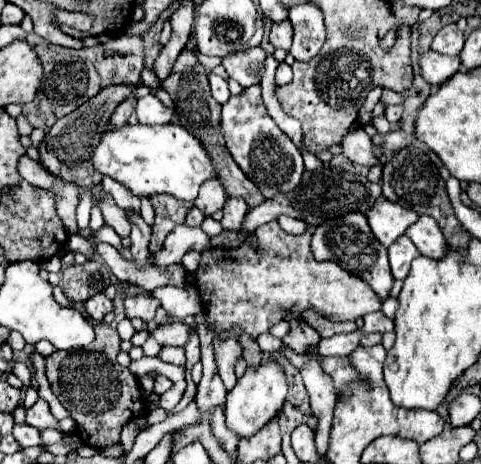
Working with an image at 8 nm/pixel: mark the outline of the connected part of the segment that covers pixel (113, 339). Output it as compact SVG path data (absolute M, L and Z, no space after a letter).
M97 324L95 340L87 348L57 350L45 358L45 374L53 394L77 422L77 436L81 442L93 448L109 448L119 444L121 428L131 418L139 418L149 412L137 376L117 364L119 344L121 340L115 328Z

